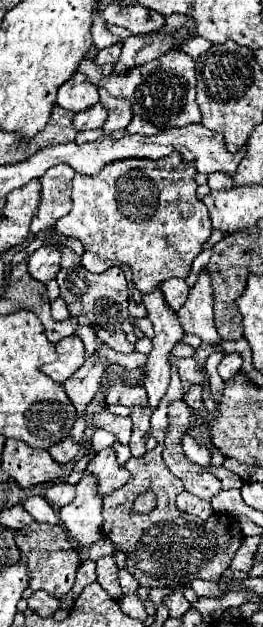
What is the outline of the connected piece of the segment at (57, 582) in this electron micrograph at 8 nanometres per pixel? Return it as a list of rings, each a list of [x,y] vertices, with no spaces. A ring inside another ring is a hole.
[[[32,522],[16,532],[16,544],[22,550],[22,556],[28,566],[28,578],[32,590],[46,590],[52,596],[66,596],[76,580],[78,568],[78,552],[74,544],[68,540],[68,534],[62,526],[52,524],[38,524]]]

